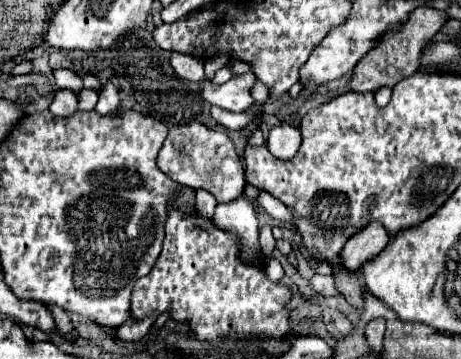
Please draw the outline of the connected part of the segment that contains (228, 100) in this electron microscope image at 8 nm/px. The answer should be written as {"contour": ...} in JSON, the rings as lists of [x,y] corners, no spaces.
{"contour":[[[247,72],[241,76],[233,76],[229,82],[221,86],[213,86],[211,80],[201,80],[201,96],[213,106],[219,106],[229,112],[241,112],[253,104],[251,88],[257,82],[257,78]]]}

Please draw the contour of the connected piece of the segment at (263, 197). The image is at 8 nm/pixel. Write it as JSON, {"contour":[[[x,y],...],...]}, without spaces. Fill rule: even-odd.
{"contour":[[[261,192],[261,194],[259,194],[259,204],[261,204],[273,218],[277,218],[277,220],[281,220],[281,222],[287,222],[287,224],[293,224],[293,214],[291,214],[291,210],[289,210],[285,204],[281,204],[277,198],[273,198],[271,194]]]}

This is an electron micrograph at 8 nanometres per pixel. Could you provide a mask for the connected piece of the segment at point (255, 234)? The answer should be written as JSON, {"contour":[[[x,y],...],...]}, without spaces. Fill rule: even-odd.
{"contour":[[[243,196],[243,198],[235,198],[233,202],[217,204],[213,222],[217,222],[219,228],[225,228],[237,234],[245,258],[253,260],[255,254],[261,254],[259,230],[257,230],[259,228],[257,210],[249,198]]]}

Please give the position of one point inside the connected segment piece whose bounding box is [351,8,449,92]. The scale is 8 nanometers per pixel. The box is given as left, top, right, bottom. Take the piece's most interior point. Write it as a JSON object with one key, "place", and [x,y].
{"place":[398,55]}

